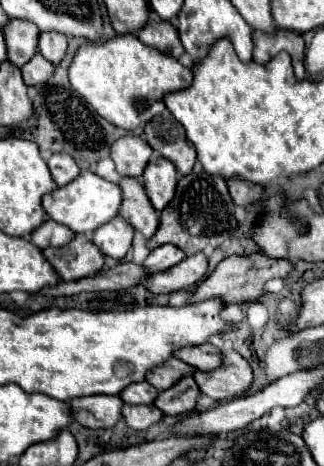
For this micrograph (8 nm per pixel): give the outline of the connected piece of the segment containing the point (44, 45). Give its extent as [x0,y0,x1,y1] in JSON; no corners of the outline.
[39,30,67,64]

